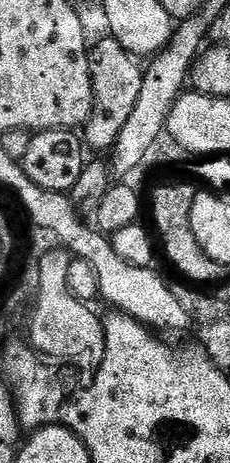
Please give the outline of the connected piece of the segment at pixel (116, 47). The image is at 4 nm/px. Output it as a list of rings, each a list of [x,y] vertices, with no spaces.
[[[104,35],[96,45],[94,42],[90,46],[89,56],[93,79],[93,111],[86,125],[82,126],[81,137],[88,150],[111,151],[115,148],[117,135],[121,135],[121,127],[125,127],[129,114],[137,104],[144,66],[140,64],[134,53],[125,51],[125,47],[121,47],[121,43],[117,43],[117,39],[110,35]]]

